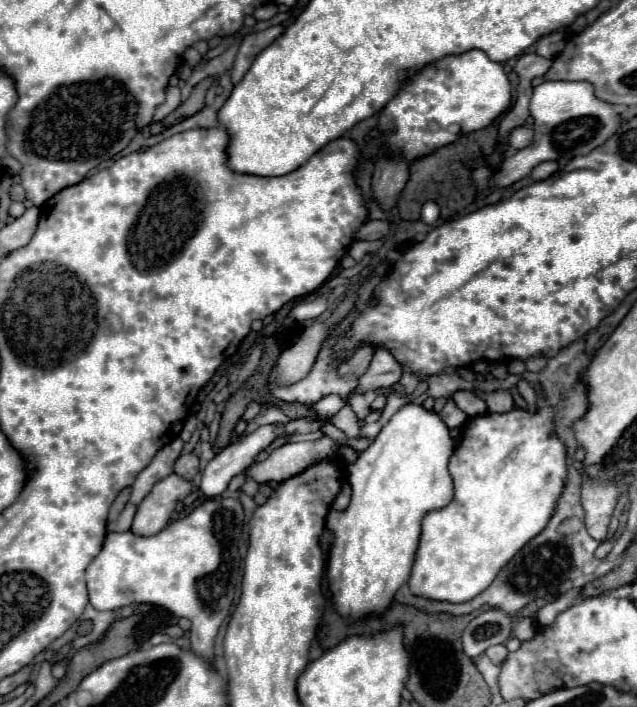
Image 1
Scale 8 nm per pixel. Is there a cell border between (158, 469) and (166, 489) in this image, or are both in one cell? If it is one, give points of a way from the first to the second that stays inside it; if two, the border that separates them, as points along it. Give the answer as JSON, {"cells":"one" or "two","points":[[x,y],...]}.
{"cells":"two","points":[[137,506],[144,500],[144,497],[148,495],[158,481],[174,473]]}

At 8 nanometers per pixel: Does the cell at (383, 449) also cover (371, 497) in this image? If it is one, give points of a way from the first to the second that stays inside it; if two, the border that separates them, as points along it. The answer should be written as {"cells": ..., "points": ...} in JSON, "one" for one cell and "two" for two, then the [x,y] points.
{"cells":"one","points":[[376,472]]}

